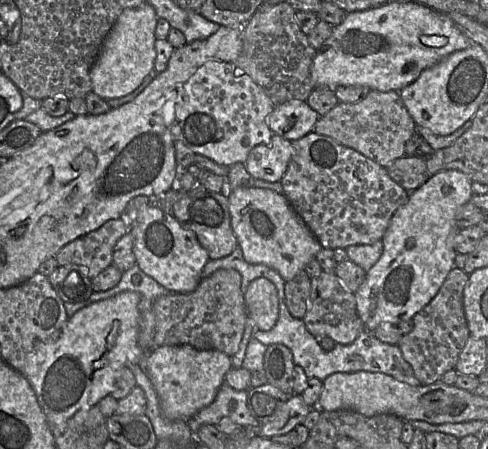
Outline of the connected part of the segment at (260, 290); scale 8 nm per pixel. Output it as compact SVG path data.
M256 278L245 292L248 316L259 330L271 330L279 317L278 291L267 278Z

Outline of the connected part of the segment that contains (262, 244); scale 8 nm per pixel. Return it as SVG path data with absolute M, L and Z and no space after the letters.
M252 186L235 188L227 197L231 226L248 263L264 264L289 281L323 248L283 193Z

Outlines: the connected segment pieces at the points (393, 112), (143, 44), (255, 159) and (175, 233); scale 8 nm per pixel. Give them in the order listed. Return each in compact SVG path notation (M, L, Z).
M371 89L359 102L339 102L327 114L319 117L314 131L330 136L382 167L387 167L391 162L405 155L406 142L416 131L415 125L398 91L381 92Z
M144 2L140 7L122 11L104 39L91 68L92 91L104 100L120 98L135 91L154 69L155 29L158 16L152 5Z
M273 134L269 143L252 148L245 166L254 179L278 182L284 176L292 156L291 141Z
M158 206L141 207L128 233L134 238L136 264L145 274L171 293L189 293L198 287L203 279L203 268L210 260L209 254L196 234L183 227L172 214Z

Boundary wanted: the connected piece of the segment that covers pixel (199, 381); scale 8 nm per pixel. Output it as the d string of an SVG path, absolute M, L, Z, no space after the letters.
M164 345L150 352L146 375L158 395L165 416L171 420L189 420L214 401L231 368L231 357L219 350L200 350L191 345Z

